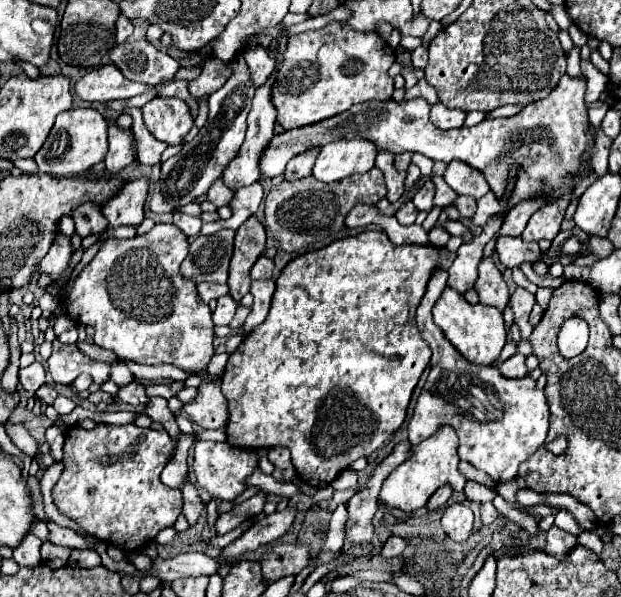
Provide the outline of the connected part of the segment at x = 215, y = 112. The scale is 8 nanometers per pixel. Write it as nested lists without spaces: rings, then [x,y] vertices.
[[[241,55],[231,61],[231,69],[233,75],[229,77],[229,81],[209,97],[209,117],[207,123],[199,129],[197,137],[191,143],[185,143],[177,155],[161,163],[161,177],[155,183],[153,197],[149,201],[149,209],[155,215],[173,213],[183,205],[195,201],[197,197],[205,195],[209,187],[223,175],[225,167],[237,157],[245,137],[245,119],[251,109],[251,97],[255,95],[255,87],[251,85],[251,75]]]

